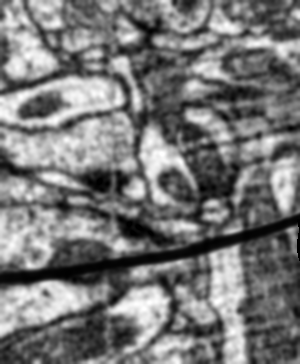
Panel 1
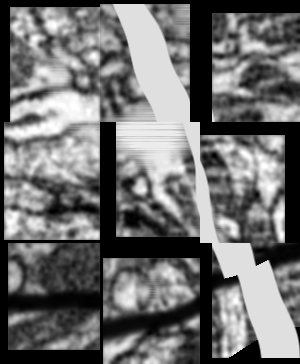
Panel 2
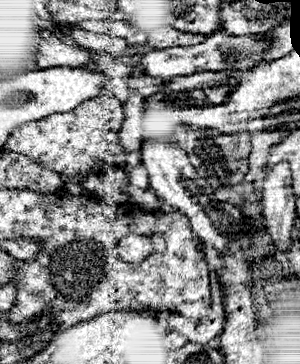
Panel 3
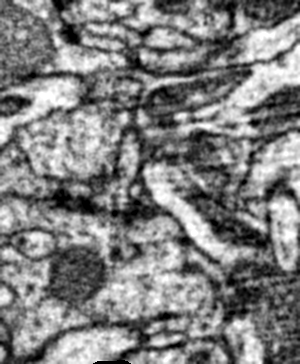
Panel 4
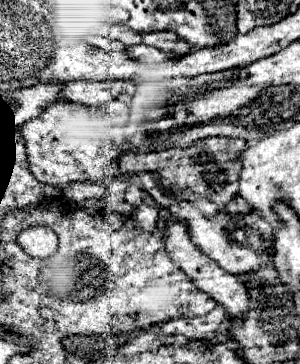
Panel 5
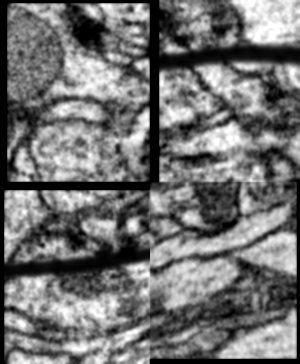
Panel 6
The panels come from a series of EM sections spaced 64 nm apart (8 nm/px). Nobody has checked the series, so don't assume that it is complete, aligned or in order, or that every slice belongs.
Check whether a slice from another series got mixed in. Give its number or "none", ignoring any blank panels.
none

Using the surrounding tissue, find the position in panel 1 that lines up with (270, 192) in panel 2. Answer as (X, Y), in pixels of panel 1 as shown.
(264, 173)

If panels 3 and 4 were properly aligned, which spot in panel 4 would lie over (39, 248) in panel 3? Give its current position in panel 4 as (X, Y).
(40, 246)

